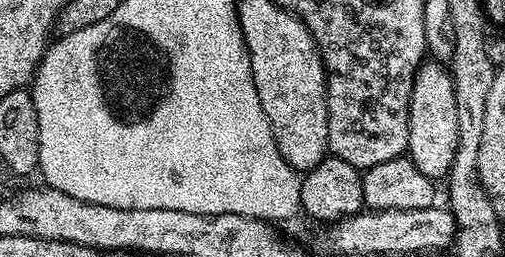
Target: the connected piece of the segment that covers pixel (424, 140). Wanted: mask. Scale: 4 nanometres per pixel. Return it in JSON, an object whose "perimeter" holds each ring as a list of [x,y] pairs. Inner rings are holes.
{"perimeter":[[[422,63],[413,80],[411,102],[409,103],[409,150],[408,159],[413,161],[423,174],[430,178],[448,177],[451,162],[455,162],[455,152],[459,142],[459,117],[455,114],[455,86],[453,73],[444,63]]]}

